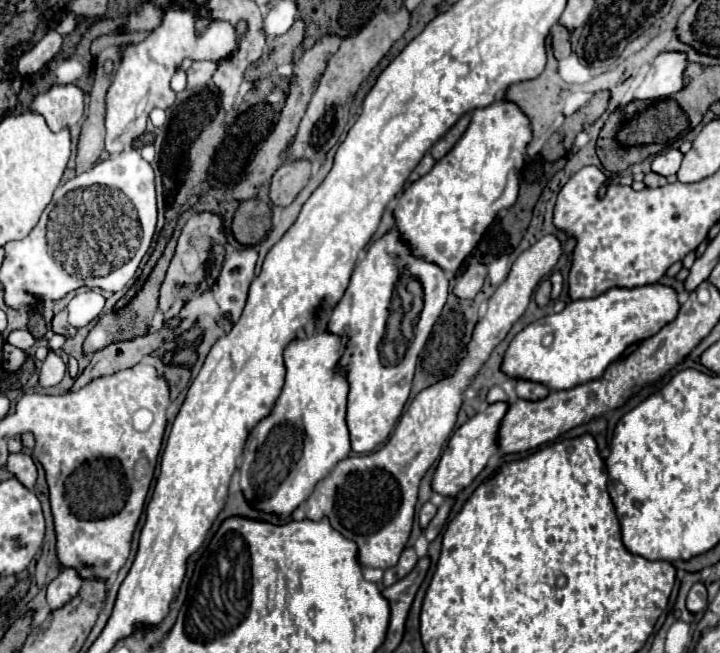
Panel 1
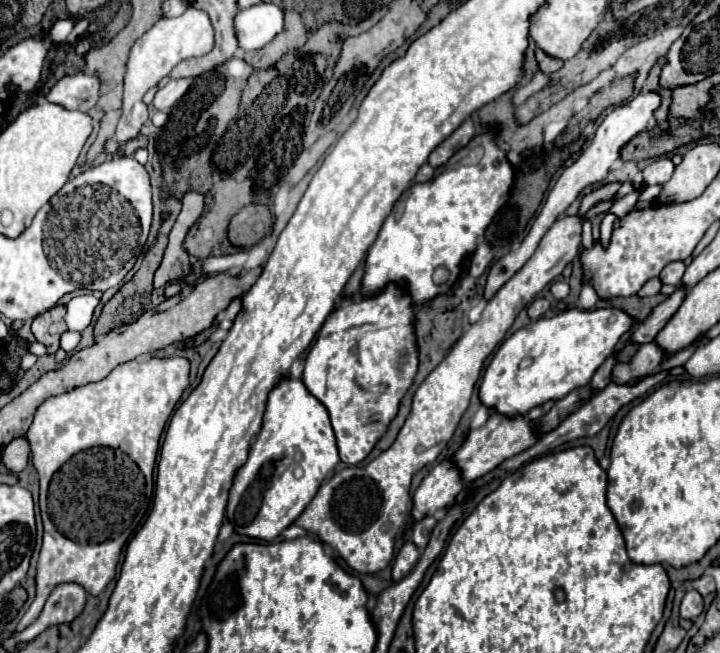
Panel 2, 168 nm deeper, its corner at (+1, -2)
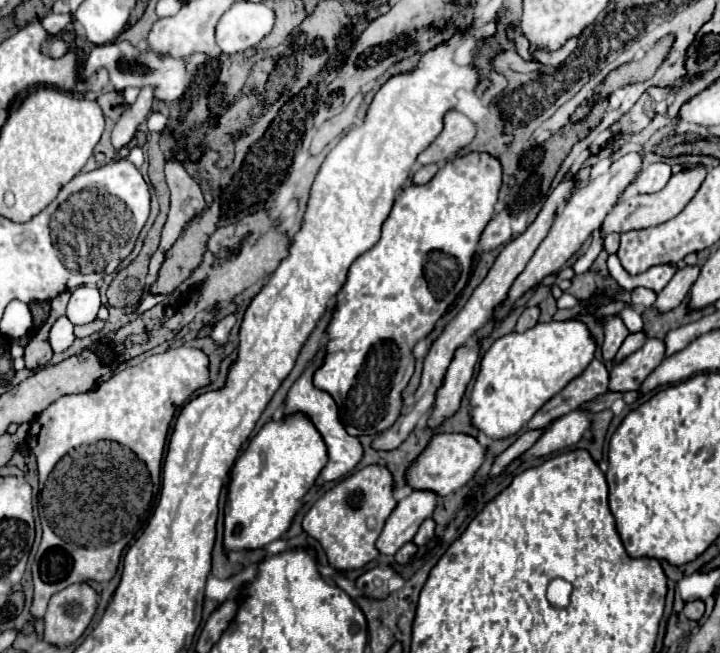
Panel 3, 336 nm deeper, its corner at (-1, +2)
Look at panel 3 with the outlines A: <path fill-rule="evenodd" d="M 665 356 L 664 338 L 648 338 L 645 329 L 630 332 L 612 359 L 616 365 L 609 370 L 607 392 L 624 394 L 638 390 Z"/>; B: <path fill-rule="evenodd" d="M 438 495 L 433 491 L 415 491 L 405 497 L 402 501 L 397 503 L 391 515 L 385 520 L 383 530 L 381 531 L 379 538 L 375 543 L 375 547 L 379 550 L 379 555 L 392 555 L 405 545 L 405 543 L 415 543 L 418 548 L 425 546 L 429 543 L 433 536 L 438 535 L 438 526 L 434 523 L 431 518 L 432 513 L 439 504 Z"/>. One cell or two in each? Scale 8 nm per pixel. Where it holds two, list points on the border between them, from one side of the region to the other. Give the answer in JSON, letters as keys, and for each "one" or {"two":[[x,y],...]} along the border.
{"A":{"two":[[647,337],[638,349],[616,364]]},"B":{"two":[[430,518],[428,517],[418,527],[412,536],[412,541]]}}

